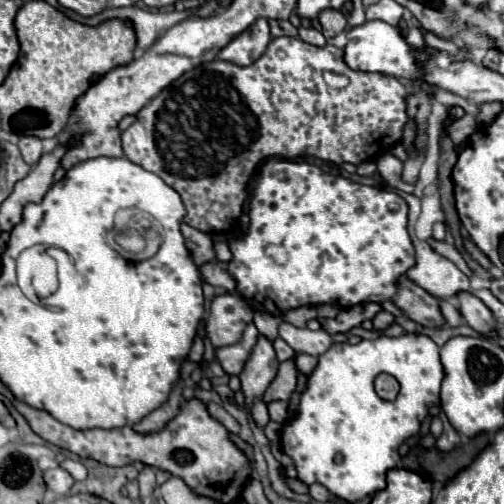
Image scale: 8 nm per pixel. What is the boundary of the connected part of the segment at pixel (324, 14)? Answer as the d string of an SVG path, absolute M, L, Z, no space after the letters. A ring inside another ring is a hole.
M333 9L321 11L321 13L319 13L319 23L321 23L321 27L323 27L325 39L331 39L331 37L339 35L339 33L347 27L347 21L345 21L345 17L341 15L341 11L333 11Z

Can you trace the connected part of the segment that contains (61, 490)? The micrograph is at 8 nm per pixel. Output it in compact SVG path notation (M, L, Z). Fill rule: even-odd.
M55 467L55 469L47 469L45 471L45 483L47 483L47 489L51 489L53 493L67 495L75 481L73 481L73 477L65 469Z

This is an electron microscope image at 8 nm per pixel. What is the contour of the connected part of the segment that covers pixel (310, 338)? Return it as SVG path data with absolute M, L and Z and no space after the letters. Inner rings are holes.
M281 321L279 325L279 337L295 349L295 353L309 353L313 357L319 357L333 345L333 337L325 333L323 329L311 331L311 329L297 329L287 321Z

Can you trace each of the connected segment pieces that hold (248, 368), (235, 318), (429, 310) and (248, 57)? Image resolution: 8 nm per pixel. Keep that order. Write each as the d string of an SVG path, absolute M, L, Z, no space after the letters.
M259 337L257 345L251 351L249 361L245 363L245 369L241 371L241 391L245 395L245 405L251 405L255 399L261 399L269 383L277 375L279 361L273 351L273 343L265 337Z
M217 295L211 303L207 319L207 335L213 349L233 345L243 335L245 325L253 319L253 309L235 295Z
M405 277L399 281L399 289L393 301L397 307L401 307L407 313L409 319L421 323L423 327L443 327L445 325L445 317L441 315L439 301Z
M257 19L249 29L239 33L227 47L219 51L219 59L243 67L251 65L265 53L269 41L271 41L269 23L265 19Z

